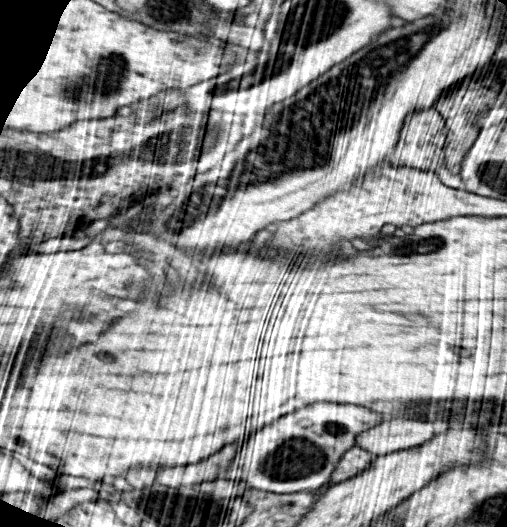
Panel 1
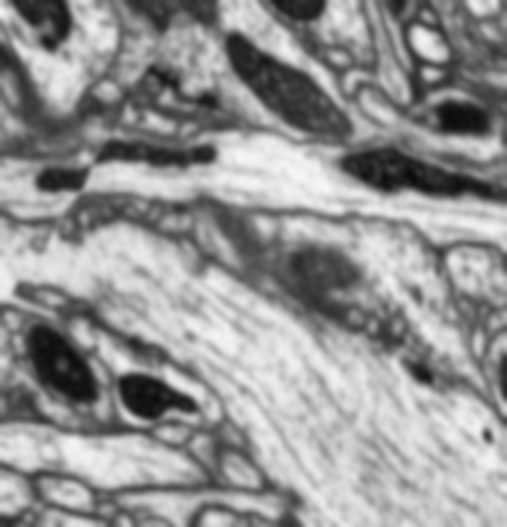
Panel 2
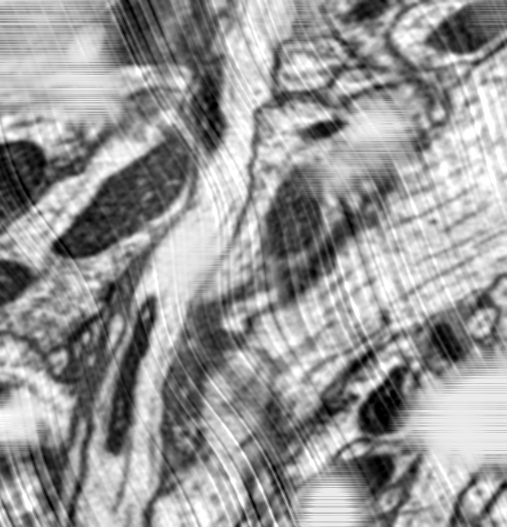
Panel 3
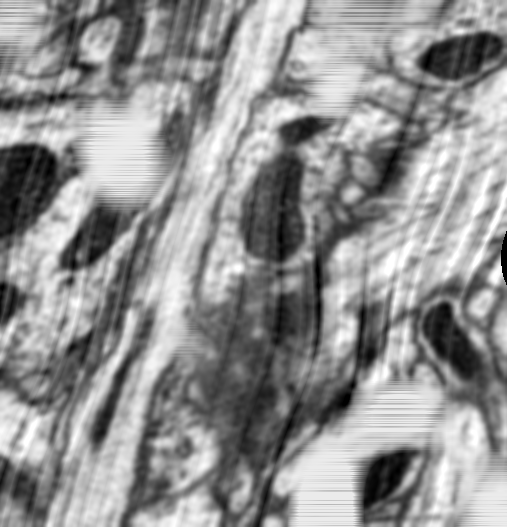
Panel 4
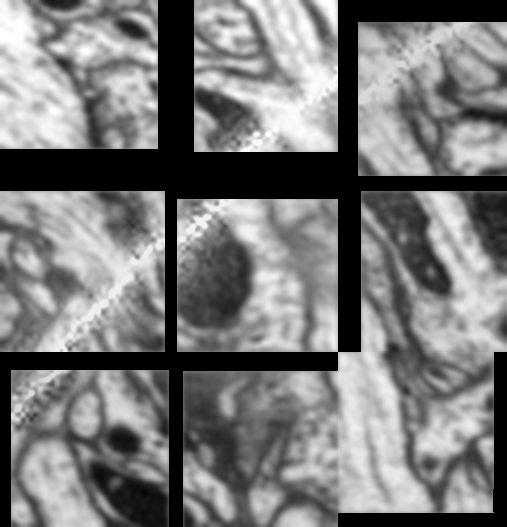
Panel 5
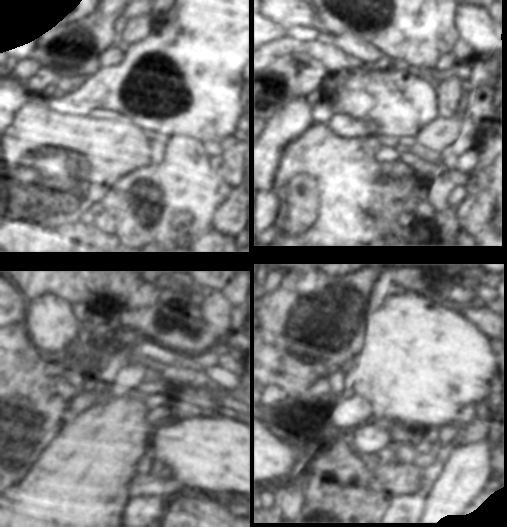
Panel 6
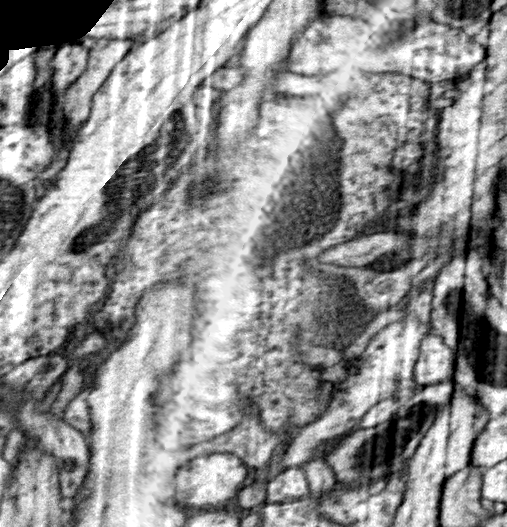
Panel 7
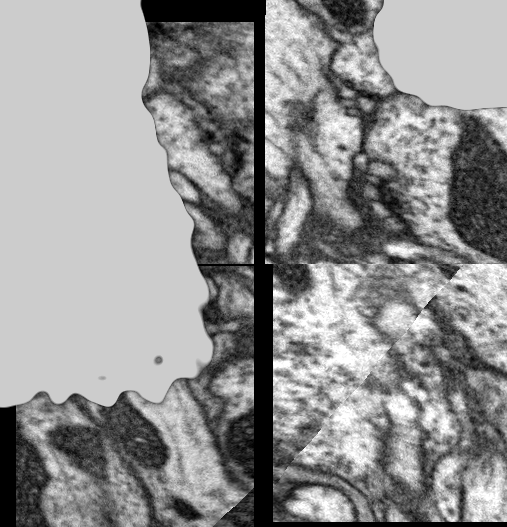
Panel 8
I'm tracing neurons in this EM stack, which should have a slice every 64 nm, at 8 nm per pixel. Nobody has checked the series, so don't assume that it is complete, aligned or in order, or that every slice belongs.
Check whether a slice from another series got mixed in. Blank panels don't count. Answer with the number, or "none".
6

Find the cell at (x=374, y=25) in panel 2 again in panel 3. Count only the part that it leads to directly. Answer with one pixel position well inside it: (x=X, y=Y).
(x=123, y=81)

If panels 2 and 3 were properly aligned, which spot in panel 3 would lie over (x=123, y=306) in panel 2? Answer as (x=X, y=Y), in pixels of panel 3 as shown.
(x=280, y=419)

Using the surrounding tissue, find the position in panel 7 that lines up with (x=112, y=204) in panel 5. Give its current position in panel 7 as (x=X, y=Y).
(x=413, y=173)

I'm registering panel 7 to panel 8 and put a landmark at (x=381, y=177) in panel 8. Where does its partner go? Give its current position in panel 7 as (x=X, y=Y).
(x=413, y=163)

